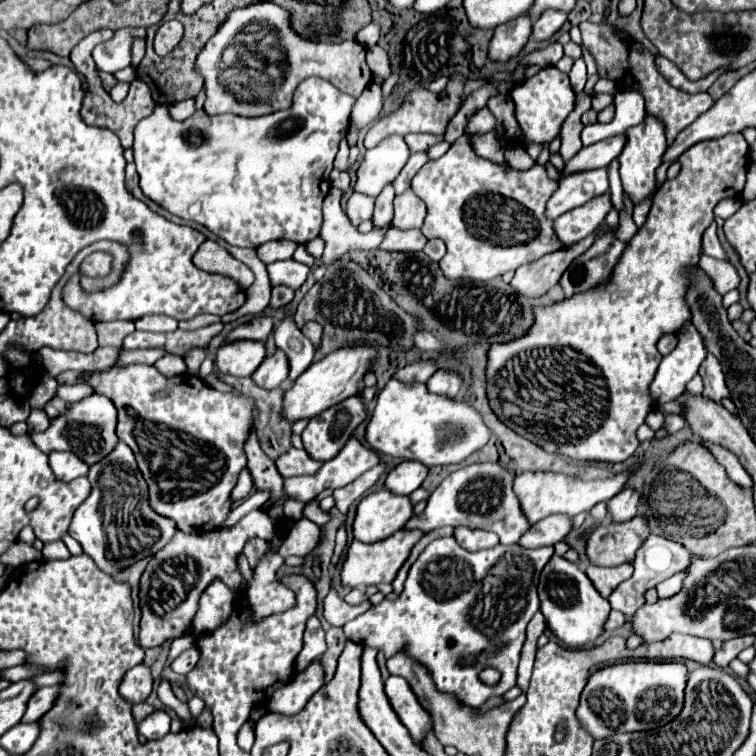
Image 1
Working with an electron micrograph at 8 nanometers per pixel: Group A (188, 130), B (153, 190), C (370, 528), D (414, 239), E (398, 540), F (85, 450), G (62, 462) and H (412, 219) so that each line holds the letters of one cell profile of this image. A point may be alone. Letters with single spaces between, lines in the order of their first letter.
A B
C
D
E
F
G
H

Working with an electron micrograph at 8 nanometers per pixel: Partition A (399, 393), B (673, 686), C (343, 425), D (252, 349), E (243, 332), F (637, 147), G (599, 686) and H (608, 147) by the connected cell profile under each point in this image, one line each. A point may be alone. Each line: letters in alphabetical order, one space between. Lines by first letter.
A
B G
C
D
E
F
H

